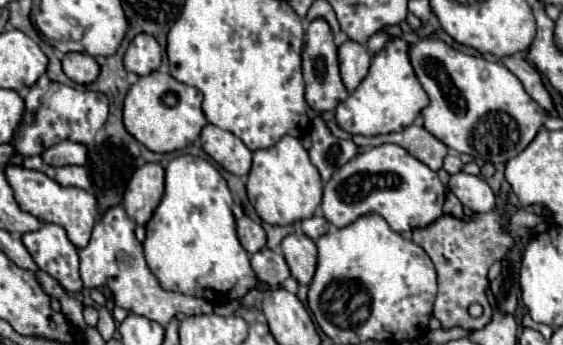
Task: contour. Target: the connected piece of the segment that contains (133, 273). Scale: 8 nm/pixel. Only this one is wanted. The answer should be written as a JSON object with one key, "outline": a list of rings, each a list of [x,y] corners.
{"outline":[[[116,205],[106,211],[106,215],[94,225],[90,243],[78,251],[80,275],[84,285],[90,289],[100,285],[110,287],[110,291],[114,293],[116,305],[120,305],[122,309],[130,313],[148,317],[160,325],[168,325],[168,321],[178,313],[184,313],[184,315],[212,313],[212,305],[200,297],[190,297],[184,293],[162,289],[162,285],[158,283],[158,279],[146,265],[142,243],[134,235],[136,223],[128,219],[124,207],[122,209],[120,207],[122,205]]]}

